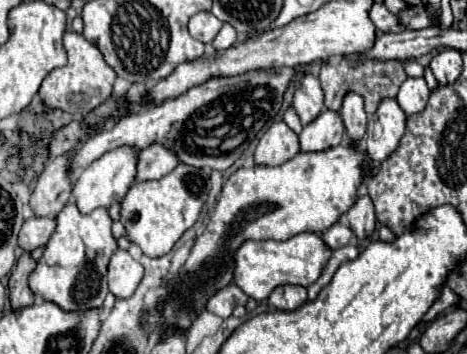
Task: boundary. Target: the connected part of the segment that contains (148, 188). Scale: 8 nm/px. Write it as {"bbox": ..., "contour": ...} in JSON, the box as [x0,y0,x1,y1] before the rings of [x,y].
{"bbox":[121,163,211,257],"contour":[[[179,163],[169,175],[161,177],[159,181],[143,181],[133,183],[127,195],[121,201],[121,223],[125,227],[125,237],[141,247],[147,257],[163,257],[167,255],[177,239],[193,227],[199,219],[201,207],[209,195],[211,183],[203,169],[187,167]]]}

